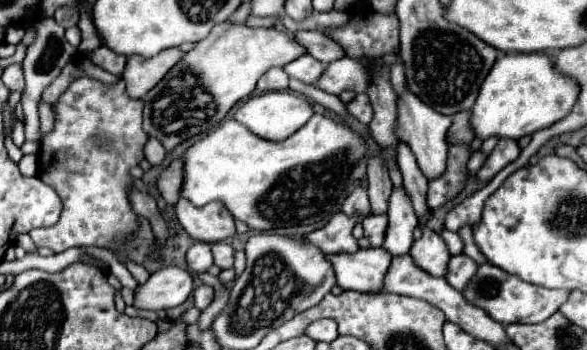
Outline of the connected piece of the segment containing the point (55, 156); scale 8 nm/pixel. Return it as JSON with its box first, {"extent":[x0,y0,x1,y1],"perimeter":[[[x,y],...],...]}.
{"extent":[28,77,150,283],"perimeter":[[[80,77],[70,83],[70,87],[60,95],[54,111],[54,129],[44,135],[42,147],[40,147],[40,171],[38,177],[46,181],[62,199],[64,211],[56,225],[46,229],[32,229],[28,235],[32,237],[36,247],[48,247],[54,253],[62,253],[70,247],[100,247],[108,249],[116,255],[120,263],[128,267],[128,271],[134,275],[138,283],[144,283],[150,273],[134,263],[128,253],[124,251],[124,245],[128,237],[136,235],[140,229],[138,215],[132,209],[130,193],[134,189],[134,179],[130,175],[130,169],[136,167],[144,159],[144,145],[148,141],[148,135],[142,129],[142,99],[132,99],[126,93],[126,83],[120,79],[114,85],[104,85],[90,77]]]}

